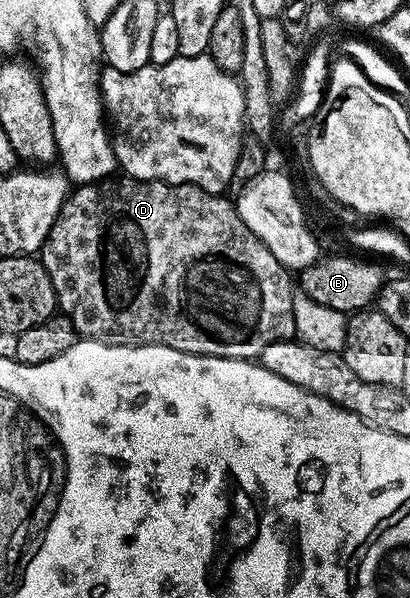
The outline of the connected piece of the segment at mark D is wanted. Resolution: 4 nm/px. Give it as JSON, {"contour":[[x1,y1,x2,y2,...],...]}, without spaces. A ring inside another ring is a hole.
{"contour":[[131,178,97,180,95,184,81,184,69,191,67,200,60,208,58,218,44,240,38,258,50,274,50,282,56,291,59,311,74,322,77,337,97,340,103,344,157,344,174,350,189,352,195,356,221,356,227,360,252,360,259,357,270,342,282,342,296,336,294,326,294,280,289,269,283,268,270,254,268,247,242,222,236,213,236,205,224,196,215,196,208,188,193,184,166,184,163,180,133,180]]}

